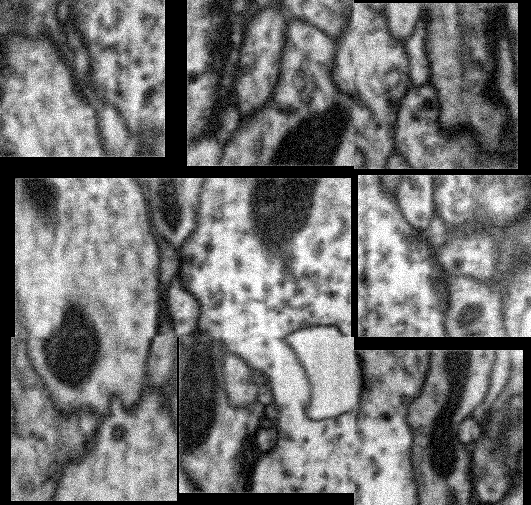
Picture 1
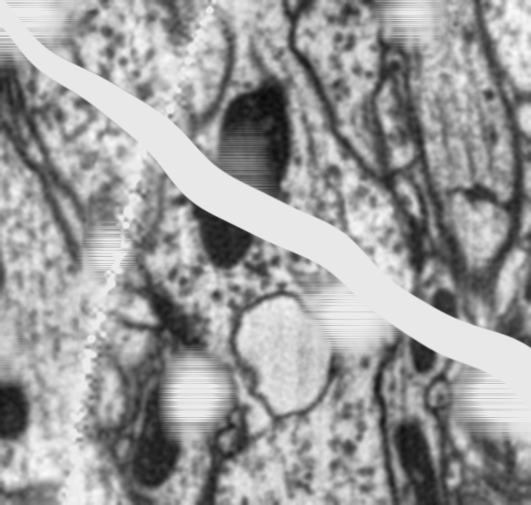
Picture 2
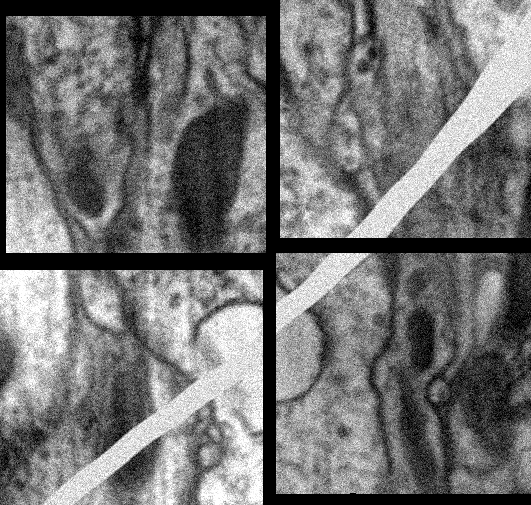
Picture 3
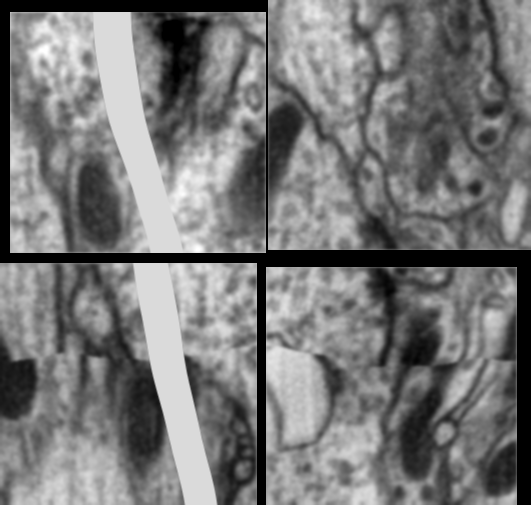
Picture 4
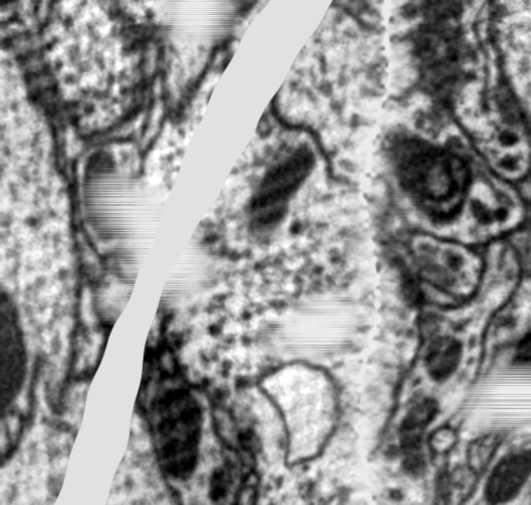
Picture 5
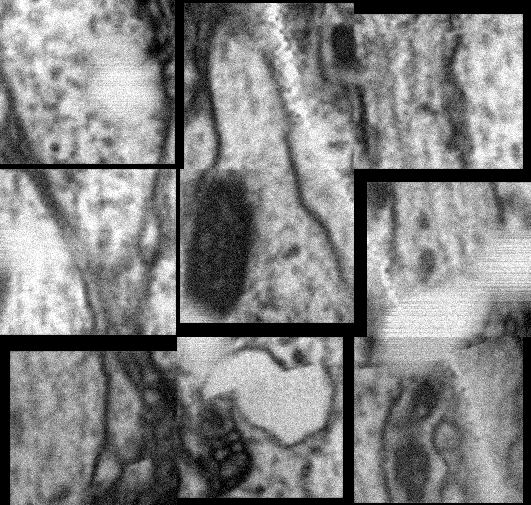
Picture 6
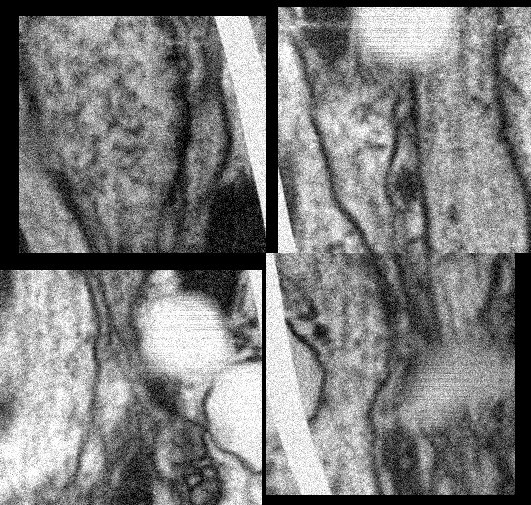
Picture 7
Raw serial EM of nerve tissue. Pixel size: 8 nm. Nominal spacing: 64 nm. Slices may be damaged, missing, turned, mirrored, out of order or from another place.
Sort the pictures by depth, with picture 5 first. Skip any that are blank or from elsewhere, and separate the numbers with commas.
5, 4, 1, 3, 2, 7, 6

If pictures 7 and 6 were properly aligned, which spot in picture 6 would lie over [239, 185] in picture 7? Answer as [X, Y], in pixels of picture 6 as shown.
[224, 169]

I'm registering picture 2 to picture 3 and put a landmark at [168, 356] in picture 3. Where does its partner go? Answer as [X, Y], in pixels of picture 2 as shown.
[207, 350]

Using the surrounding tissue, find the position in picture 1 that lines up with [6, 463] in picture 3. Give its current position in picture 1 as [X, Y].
[86, 458]

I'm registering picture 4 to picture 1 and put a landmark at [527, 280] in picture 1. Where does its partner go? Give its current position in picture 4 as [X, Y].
[480, 283]

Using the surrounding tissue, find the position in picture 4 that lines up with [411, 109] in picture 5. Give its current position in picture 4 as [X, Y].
[399, 83]

